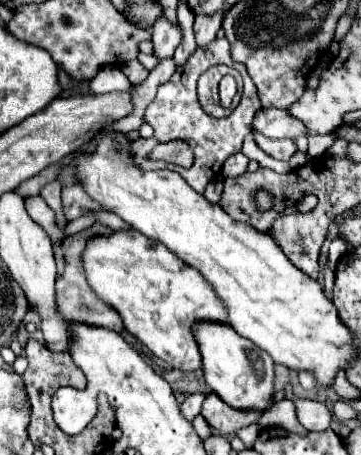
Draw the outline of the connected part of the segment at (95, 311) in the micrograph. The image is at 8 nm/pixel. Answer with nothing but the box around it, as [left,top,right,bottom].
[57,223,123,331]

